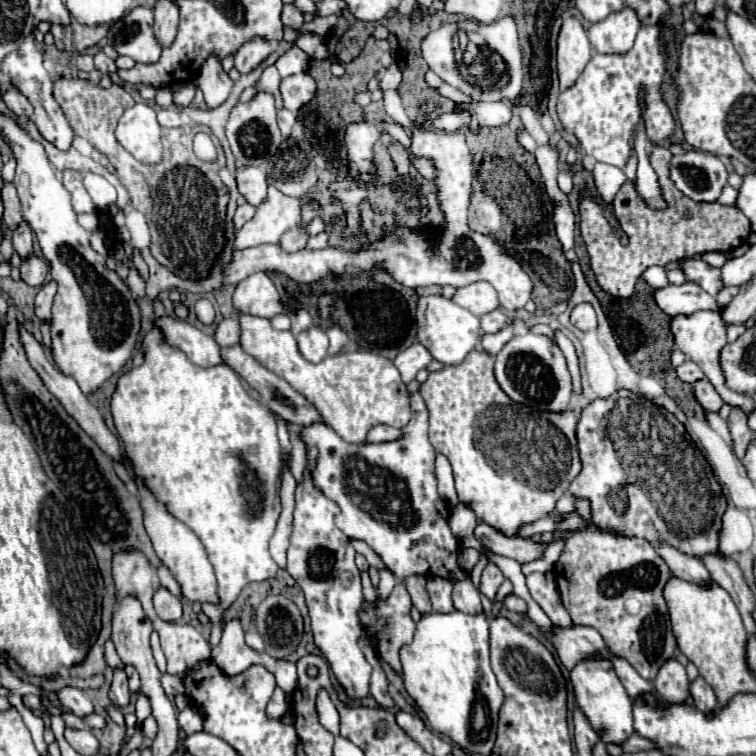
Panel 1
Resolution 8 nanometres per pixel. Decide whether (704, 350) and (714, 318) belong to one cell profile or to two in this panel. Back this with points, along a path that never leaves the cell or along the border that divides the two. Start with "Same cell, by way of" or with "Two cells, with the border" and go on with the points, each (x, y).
Same cell, by way of (700, 340), (707, 321)

